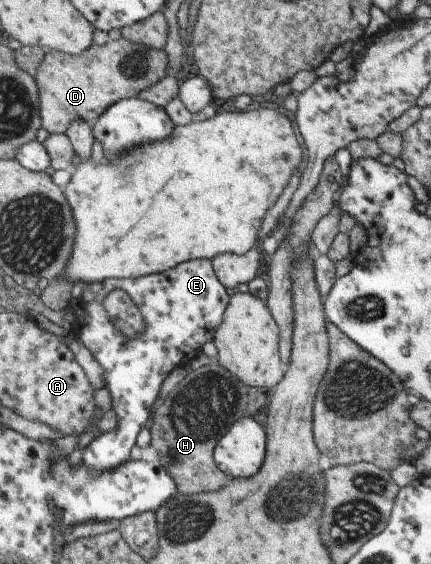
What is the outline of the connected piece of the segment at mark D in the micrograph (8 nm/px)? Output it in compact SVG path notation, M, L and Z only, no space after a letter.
M123 36L103 45L93 44L81 55L49 50L35 74L41 94L43 128L51 135L66 133L77 119L93 125L112 105L138 97L143 90L169 76L170 66L166 49L133 43Z

